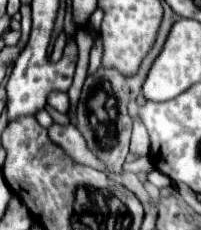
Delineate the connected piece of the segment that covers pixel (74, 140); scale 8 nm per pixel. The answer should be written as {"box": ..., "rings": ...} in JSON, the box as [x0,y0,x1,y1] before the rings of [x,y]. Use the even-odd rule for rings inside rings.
{"box":[48,123,104,171],"rings":[[[52,123],[52,127],[48,127],[48,135],[54,143],[60,143],[72,155],[72,159],[80,161],[82,165],[90,165],[90,167],[104,171],[104,165],[100,165],[100,161],[94,157],[94,153],[88,151],[84,137],[72,123],[68,123],[68,125]]]}

